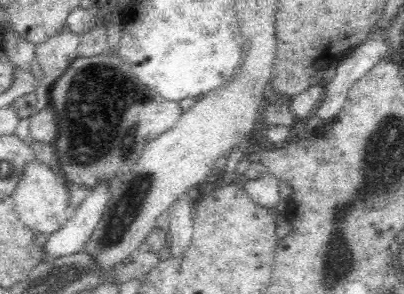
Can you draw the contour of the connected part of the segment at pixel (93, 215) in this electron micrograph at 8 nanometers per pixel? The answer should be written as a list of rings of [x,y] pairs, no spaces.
[[[102,181],[102,183],[98,183],[98,185],[94,185],[94,187],[90,188],[90,195],[80,203],[80,207],[76,207],[76,209],[71,212],[66,223],[59,229],[59,231],[54,232],[47,237],[47,241],[42,249],[42,254],[48,256],[47,259],[57,258],[63,255],[77,254],[78,251],[86,245],[86,241],[90,239],[94,228],[100,221],[111,197],[111,191],[112,181]]]

